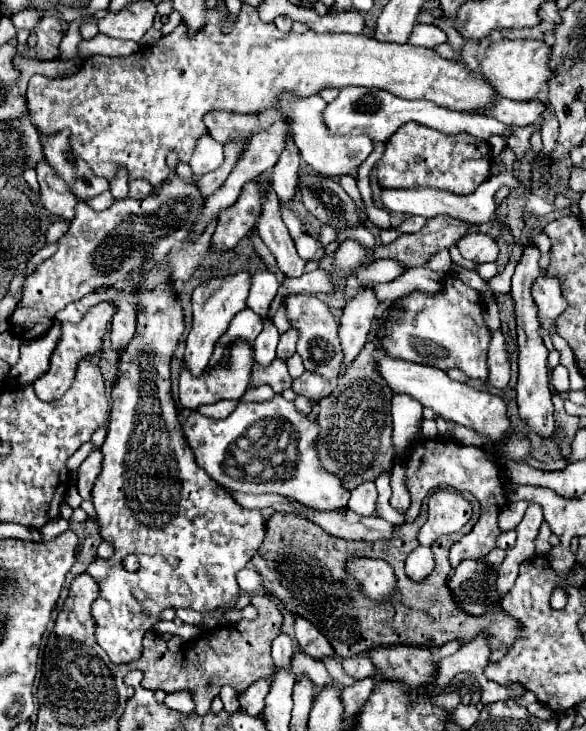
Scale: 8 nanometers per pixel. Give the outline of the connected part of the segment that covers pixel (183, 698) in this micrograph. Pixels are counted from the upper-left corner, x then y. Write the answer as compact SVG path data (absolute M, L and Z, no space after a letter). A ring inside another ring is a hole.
M187 690L167 694L165 704L167 704L169 708L173 708L173 710L179 710L179 712L191 712L191 710L195 708L195 704L193 704L193 694L187 692Z

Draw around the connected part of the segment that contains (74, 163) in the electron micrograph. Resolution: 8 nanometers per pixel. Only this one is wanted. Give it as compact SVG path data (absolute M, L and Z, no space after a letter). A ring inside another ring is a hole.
M59 132L55 136L43 136L41 138L45 148L45 158L55 170L55 174L69 184L71 192L83 202L91 200L93 196L99 196L101 192L109 190L109 180L97 178L83 160L71 158L67 152L67 132Z

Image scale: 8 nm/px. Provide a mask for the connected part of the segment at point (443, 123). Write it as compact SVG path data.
M349 86L343 88L339 92L339 96L327 104L327 110L323 114L325 124L331 128L331 132L335 134L367 134L371 140L375 142L385 142L389 140L389 136L405 122L419 122L425 124L429 128L441 130L445 134L457 134L457 132L467 132L473 134L481 140L487 140L491 134L511 134L511 128L507 128L505 124L493 120L493 118L485 118L485 116L471 116L467 112L453 112L453 110L445 110L439 108L433 102L409 102L405 98L399 98L391 92L385 90L377 90L377 88L357 88L357 86Z

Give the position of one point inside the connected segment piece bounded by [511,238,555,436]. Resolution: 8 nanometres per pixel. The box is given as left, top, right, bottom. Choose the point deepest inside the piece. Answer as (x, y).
(533, 393)

